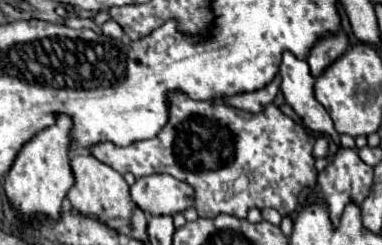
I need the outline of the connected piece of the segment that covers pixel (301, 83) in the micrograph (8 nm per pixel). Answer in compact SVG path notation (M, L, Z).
M283 52L281 78L283 78L281 92L287 104L303 120L303 126L309 128L313 134L325 134L339 142L339 134L335 132L327 110L313 96L315 78L309 70L307 60L301 60L291 52Z

